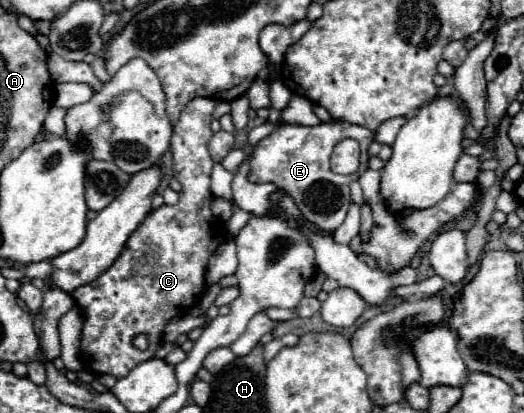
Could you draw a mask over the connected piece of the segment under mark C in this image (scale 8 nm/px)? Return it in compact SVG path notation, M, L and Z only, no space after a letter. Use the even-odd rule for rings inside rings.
M197 97L189 101L189 107L185 107L175 123L171 151L173 175L181 183L179 203L151 211L133 231L131 245L121 251L117 261L97 281L73 291L73 299L83 315L81 361L87 369L99 375L109 373L121 379L135 365L151 359L161 343L163 327L173 317L185 315L193 305L199 305L203 297L207 261L227 239L223 221L211 213L213 159L207 145L213 135L209 127L213 109L213 99ZM139 333L149 337L149 347L145 351L131 343Z

